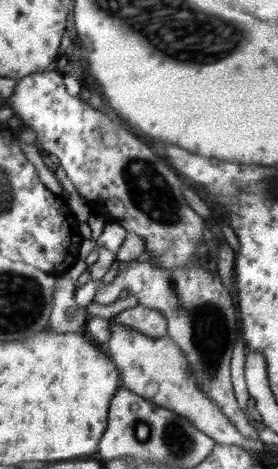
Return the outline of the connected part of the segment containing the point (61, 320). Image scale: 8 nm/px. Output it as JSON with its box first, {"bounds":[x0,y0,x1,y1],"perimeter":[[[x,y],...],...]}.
{"bounds":[49,259,88,335],"perimeter":[[[79,259],[71,269],[56,274],[53,305],[49,322],[55,332],[79,332],[85,335],[88,314],[75,301],[77,279],[87,271],[87,263]]]}

